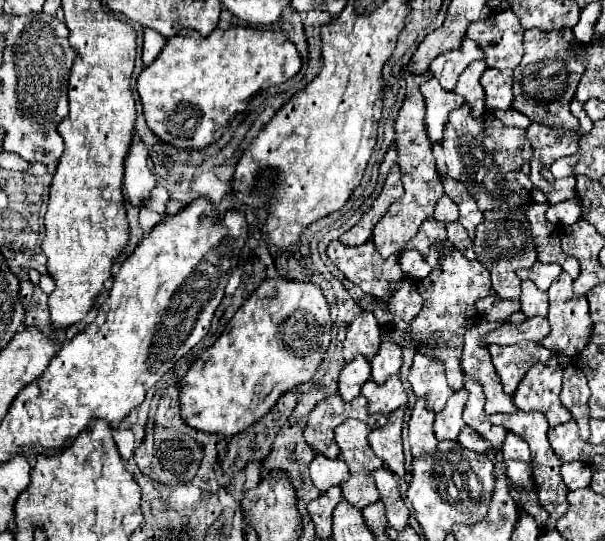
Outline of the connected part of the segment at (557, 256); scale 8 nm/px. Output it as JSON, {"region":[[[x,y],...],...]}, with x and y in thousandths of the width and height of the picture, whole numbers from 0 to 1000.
{"region":[[[878,373],[868,384],[868,399],[871,399],[874,414],[878,414],[878,436],[881,436],[881,447],[884,447],[888,477],[894,484],[921,484],[950,518],[957,510],[957,484],[950,477],[937,473],[927,462],[924,436],[921,436],[921,418],[911,414],[901,403],[904,384],[907,384],[904,373],[898,373],[898,377]]]}

